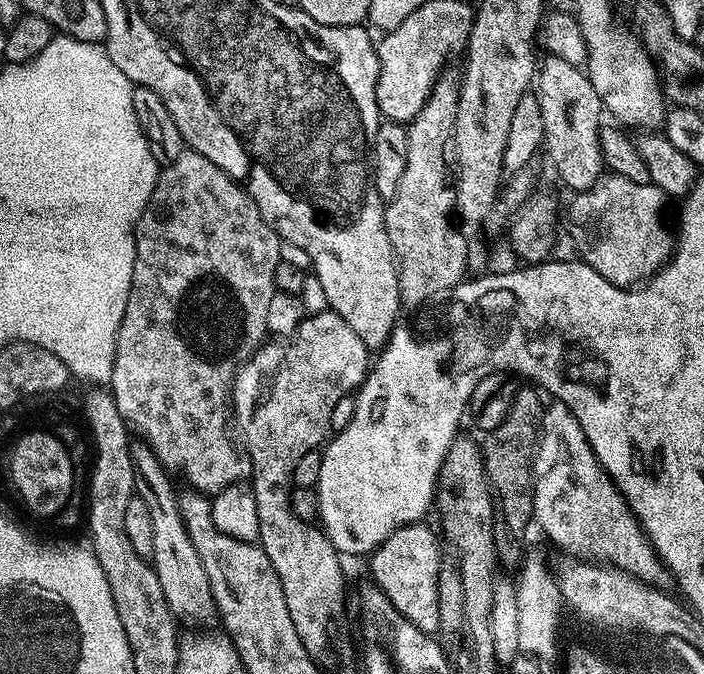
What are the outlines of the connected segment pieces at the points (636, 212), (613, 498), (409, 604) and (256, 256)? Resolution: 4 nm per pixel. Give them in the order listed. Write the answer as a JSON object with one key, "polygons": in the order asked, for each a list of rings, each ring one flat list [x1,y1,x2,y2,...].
{"polygons":[[[611,174,601,175,595,188,585,192,577,192,571,197,572,205,567,205,568,232,576,243,579,259,591,268,596,269,596,275,601,280,608,280,618,288,625,290,639,285,641,282,660,271,672,258,674,251,674,236,668,233,668,224,664,221,664,191,653,184,630,182,630,178,622,178]],[[552,402,545,407,544,416,540,419,538,439,536,441,536,458,532,465,534,483,534,510,532,515,535,523,561,548,561,553,577,558,596,561,614,568,621,568,634,578,643,580,653,586,663,585,666,569,660,561,640,524,633,516,628,501,616,489,615,482,606,474,606,470,598,462,590,442,586,442,586,434,582,434,582,426,578,426,578,418,565,404]],[[421,522,402,526,394,530,394,534,386,538,386,542,378,545,370,553,373,576,371,579,377,588,384,591,386,598,394,602,394,610,398,610,402,618,414,622,418,630,436,634,439,630,438,578,442,565,442,558,440,558,442,540,437,533,436,537,426,525,427,523]],[[186,150,174,158,174,162,163,165,156,177,156,185,152,191,150,202,136,224,136,257,134,258,134,274,130,294,126,302,124,317,116,335,116,353,114,354,114,370,110,391,116,399,118,410,124,415,125,421,133,429,141,432,149,448,155,452,160,463,169,470,181,472,188,479,187,487,204,493,211,498,217,496,226,486,247,481,252,475,252,463,247,451,238,443,234,435,234,417,232,415,232,381,236,373,241,371,245,360,256,353,257,348,265,343,269,335,266,326,266,306,270,306,270,298,276,293,274,286,274,270,280,259,280,235,262,218,258,206,250,198,250,194,239,180,227,176,210,158,202,154]]]}

